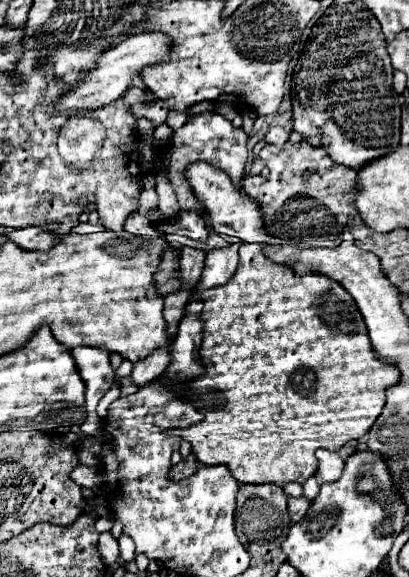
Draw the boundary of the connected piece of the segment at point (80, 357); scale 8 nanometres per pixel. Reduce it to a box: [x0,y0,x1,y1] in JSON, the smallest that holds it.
[73,347,115,436]

